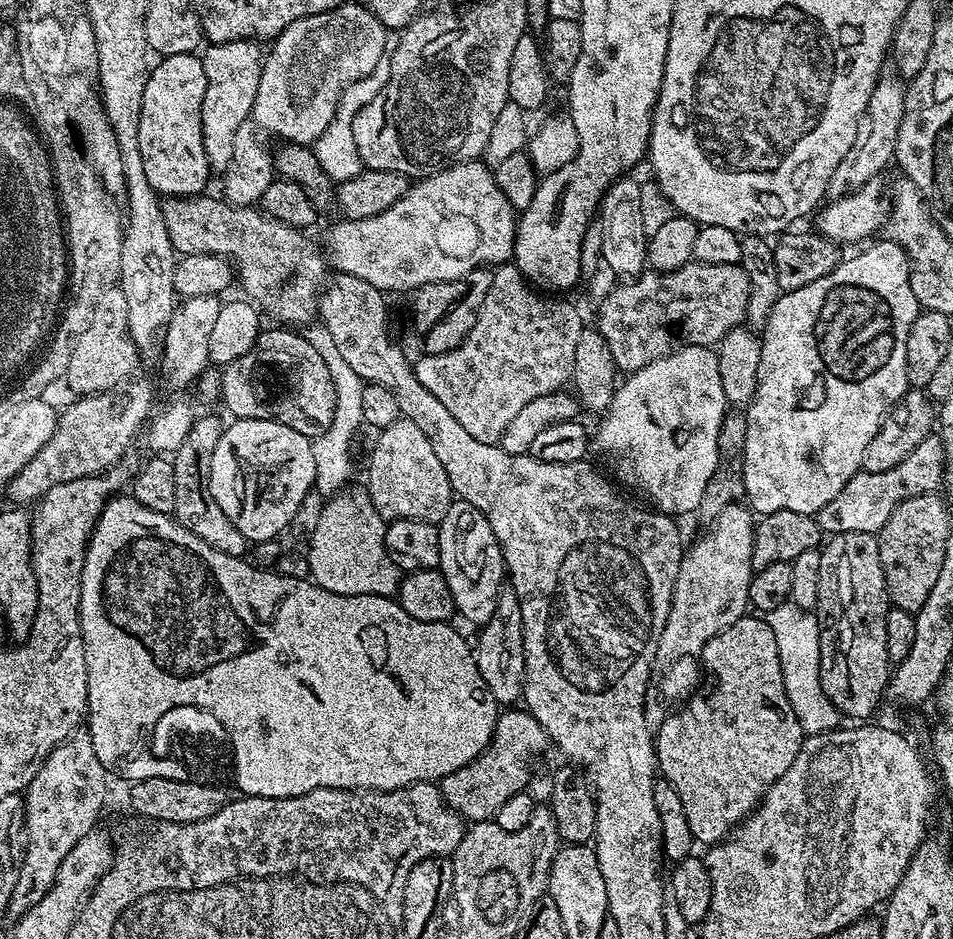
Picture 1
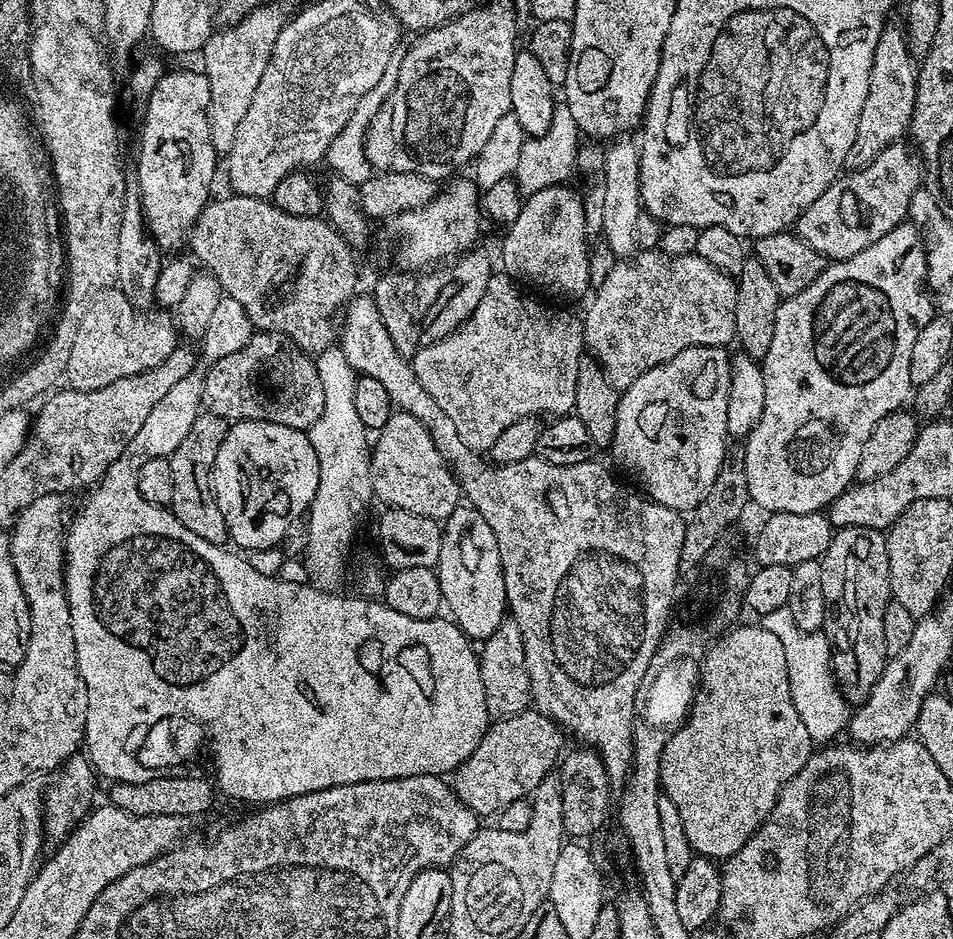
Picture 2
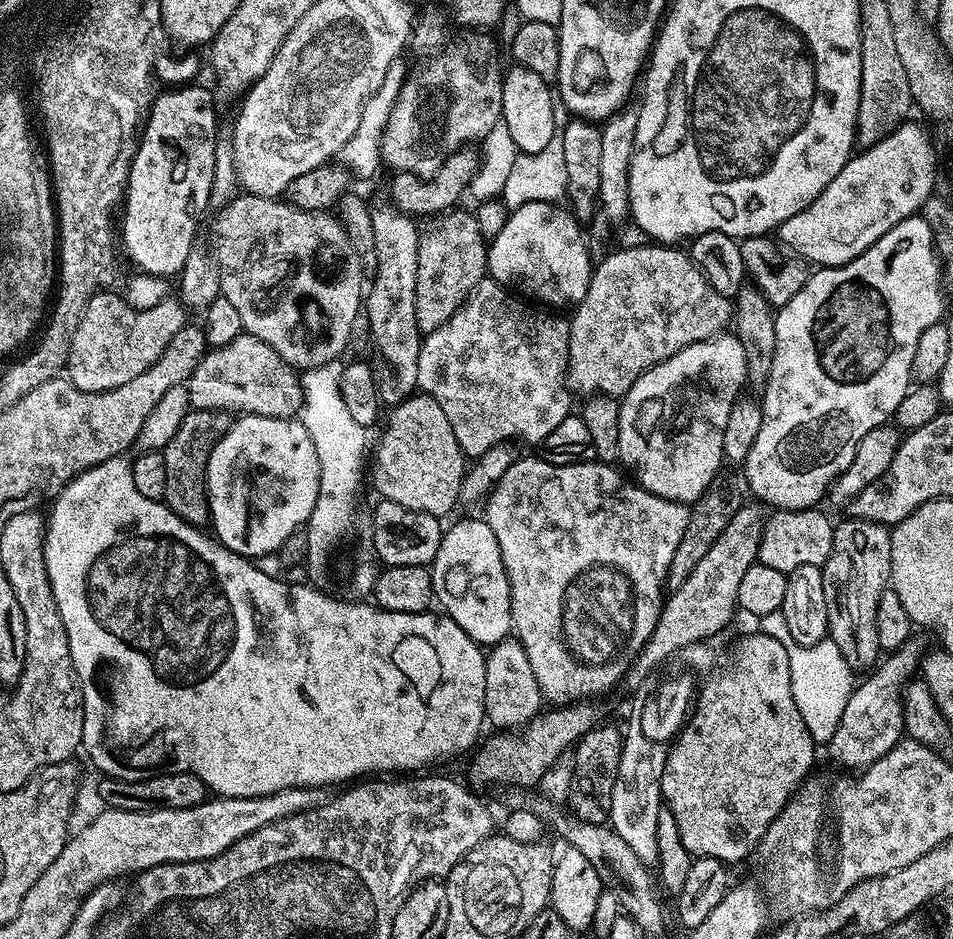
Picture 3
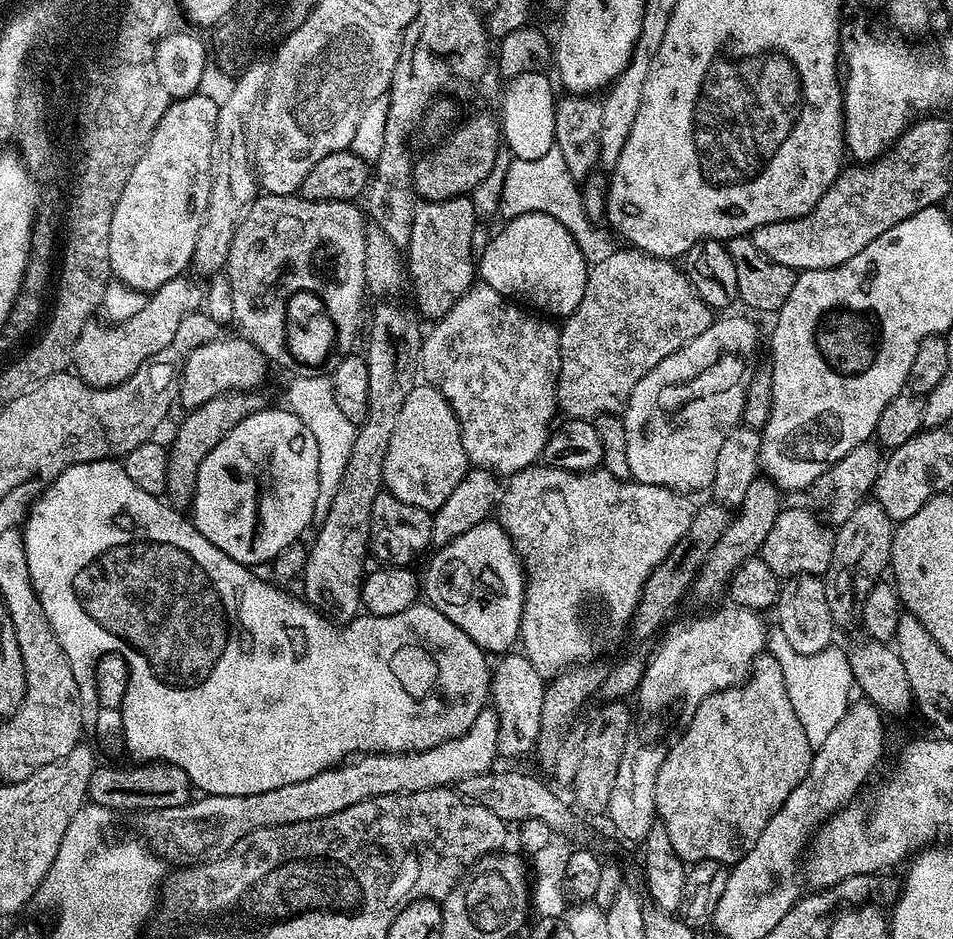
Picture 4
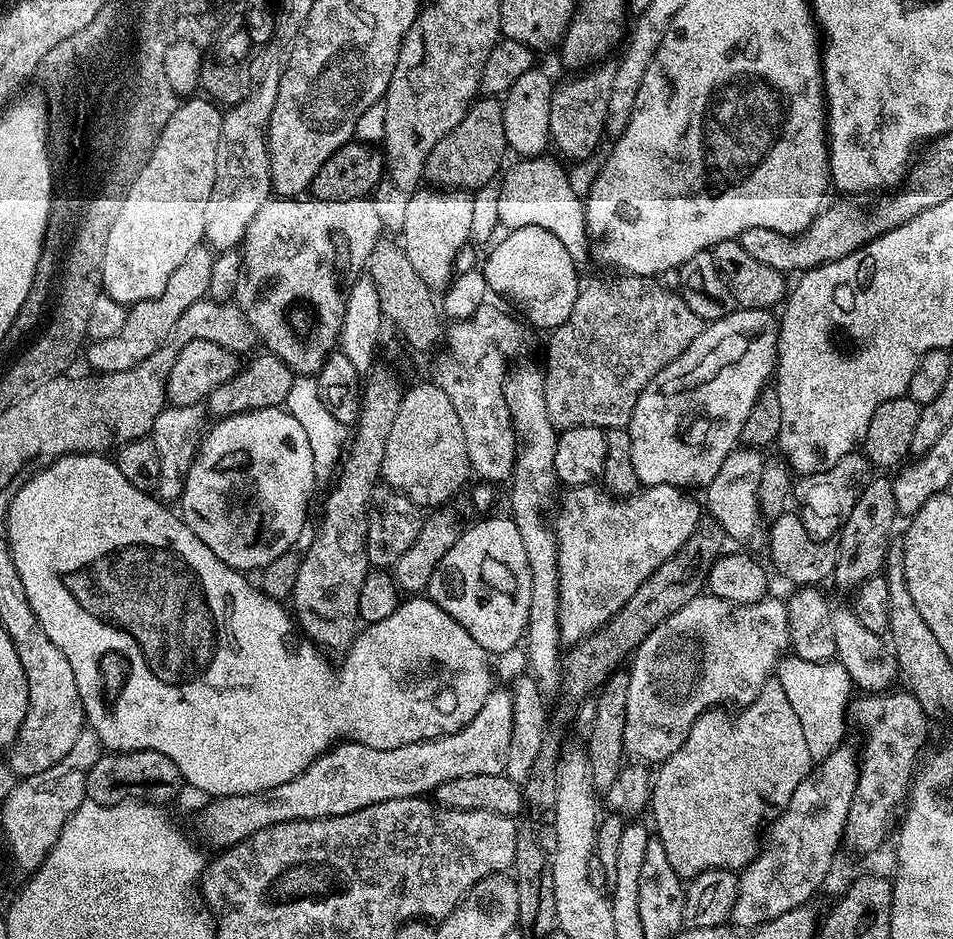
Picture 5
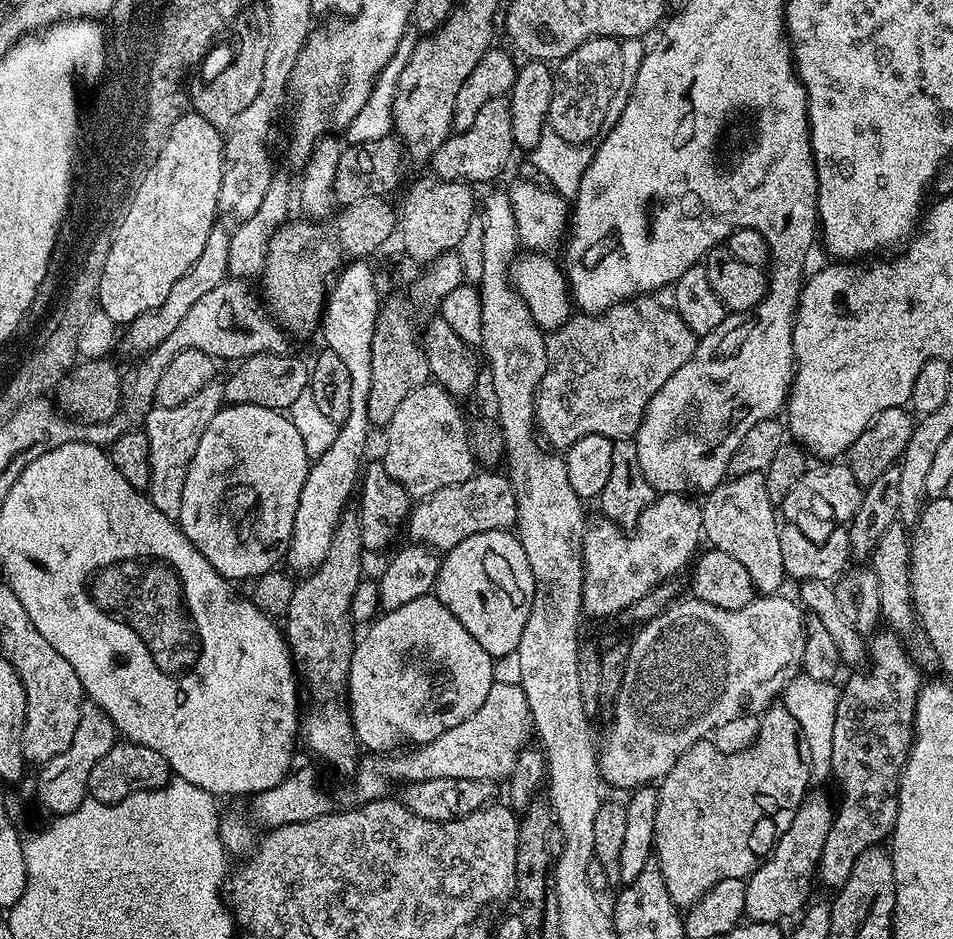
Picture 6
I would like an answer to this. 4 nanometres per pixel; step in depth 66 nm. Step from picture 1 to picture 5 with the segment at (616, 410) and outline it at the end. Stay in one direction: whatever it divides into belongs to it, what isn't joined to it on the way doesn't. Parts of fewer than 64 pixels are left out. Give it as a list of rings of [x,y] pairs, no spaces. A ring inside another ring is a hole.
[[[750,308],[721,320],[711,321],[704,327],[702,334],[698,334],[698,338],[694,338],[694,342],[681,356],[674,358],[674,362],[667,364],[664,371],[658,373],[655,380],[651,380],[640,391],[640,397],[636,400],[636,405],[626,430],[630,434],[630,450],[634,458],[634,470],[638,470],[641,485],[662,486],[665,484],[681,490],[703,489],[714,478],[714,474],[718,474],[718,470],[722,470],[722,462],[726,462],[728,455],[741,443],[740,435],[746,426],[746,418],[750,418],[750,410],[754,410],[754,402],[758,402],[761,392],[769,387],[776,370],[778,320],[775,315],[773,317],[772,315],[771,311],[762,308]]]

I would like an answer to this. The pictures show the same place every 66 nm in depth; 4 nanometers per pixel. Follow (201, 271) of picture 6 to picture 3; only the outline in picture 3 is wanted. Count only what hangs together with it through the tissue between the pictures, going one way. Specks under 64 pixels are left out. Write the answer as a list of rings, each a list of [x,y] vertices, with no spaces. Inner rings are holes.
[[[109,290],[93,294],[70,343],[66,378],[83,392],[109,392],[138,378],[170,346],[170,338],[186,327],[186,308],[179,299],[167,298],[150,309],[132,308],[123,295]]]

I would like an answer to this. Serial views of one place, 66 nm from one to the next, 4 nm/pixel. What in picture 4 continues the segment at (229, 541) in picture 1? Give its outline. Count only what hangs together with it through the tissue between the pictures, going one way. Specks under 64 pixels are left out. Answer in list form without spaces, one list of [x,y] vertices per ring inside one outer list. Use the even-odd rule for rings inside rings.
[[[253,390],[218,394],[210,398],[210,402],[191,409],[187,413],[188,417],[181,422],[180,429],[177,430],[176,437],[173,438],[168,448],[166,496],[177,509],[187,509],[192,503],[192,496],[196,493],[198,466],[202,458],[206,458],[206,454],[210,454],[210,450],[214,450],[214,446],[218,446],[218,442],[222,442],[225,434],[234,430],[234,426],[238,426],[242,418],[250,414],[258,414],[263,408],[269,407],[270,400],[267,400],[262,393],[263,391]]]

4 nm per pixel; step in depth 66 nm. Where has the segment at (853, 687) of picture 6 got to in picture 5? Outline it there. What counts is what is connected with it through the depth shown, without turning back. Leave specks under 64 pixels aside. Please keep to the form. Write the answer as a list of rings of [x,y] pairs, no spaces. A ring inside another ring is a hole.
[[[909,690],[896,691],[860,694],[848,705],[851,723],[856,723],[864,735],[864,753],[861,751],[858,756],[860,777],[842,841],[843,847],[852,852],[872,852],[883,846],[896,807],[903,805],[909,795],[918,768],[916,759],[928,740],[930,720],[924,715],[918,698]]]

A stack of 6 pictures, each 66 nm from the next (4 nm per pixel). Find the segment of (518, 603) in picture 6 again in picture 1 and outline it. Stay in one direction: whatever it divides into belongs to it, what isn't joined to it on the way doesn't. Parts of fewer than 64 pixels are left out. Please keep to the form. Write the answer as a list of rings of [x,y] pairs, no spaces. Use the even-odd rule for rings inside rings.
[[[461,499],[452,503],[438,527],[439,570],[453,595],[455,611],[475,626],[483,626],[494,614],[496,599],[506,584],[506,569],[498,538],[494,538],[494,530],[490,530],[490,522],[486,522],[482,510]]]

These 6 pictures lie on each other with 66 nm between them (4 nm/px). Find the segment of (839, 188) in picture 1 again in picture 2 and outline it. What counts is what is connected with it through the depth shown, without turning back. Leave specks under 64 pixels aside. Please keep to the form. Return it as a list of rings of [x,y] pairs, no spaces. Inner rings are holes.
[[[885,26],[881,30],[878,46],[874,46],[870,90],[866,94],[866,103],[862,105],[862,114],[858,114],[858,134],[854,134],[854,146],[850,146],[848,155],[847,167],[852,170],[865,168],[882,154],[882,150],[886,150],[886,146],[897,143],[903,137],[900,135],[909,131],[912,122],[918,68],[908,51],[905,33],[899,27],[892,27]]]

